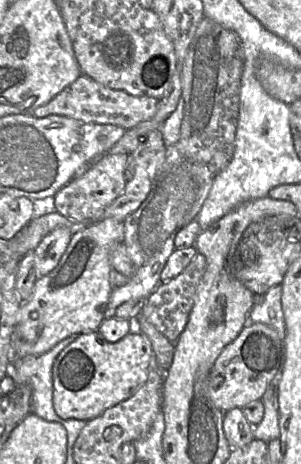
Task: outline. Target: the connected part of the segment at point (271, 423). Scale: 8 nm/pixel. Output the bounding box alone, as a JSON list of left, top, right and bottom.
[251,371,281,443]

